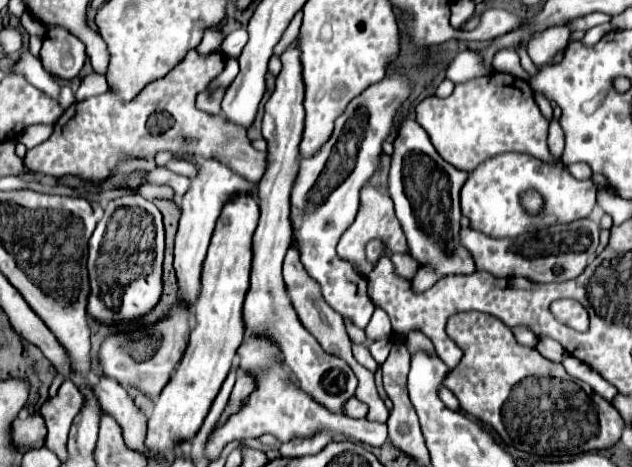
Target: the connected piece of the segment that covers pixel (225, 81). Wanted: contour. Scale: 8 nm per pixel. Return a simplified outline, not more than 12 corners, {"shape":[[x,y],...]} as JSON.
{"shape":[[228,57],[226,69],[212,85],[228,87],[238,75],[238,61]]}

